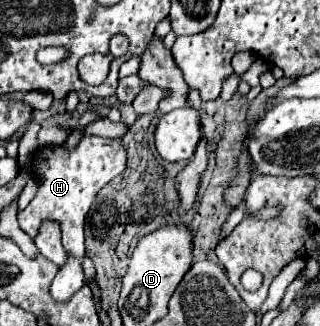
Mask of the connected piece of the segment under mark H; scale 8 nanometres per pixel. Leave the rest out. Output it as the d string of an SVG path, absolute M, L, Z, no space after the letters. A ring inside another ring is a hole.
M83 137L73 151L67 151L63 145L53 145L53 147L41 147L39 151L33 153L33 157L35 157L35 169L39 173L39 191L35 199L27 205L27 209L19 213L19 225L29 237L35 237L41 221L55 219L61 223L62 244L69 258L53 279L49 295L57 303L67 303L85 284L82 268L85 259L85 237L83 237L85 217L99 189L107 185L113 177L123 173L127 153L123 149L123 143L117 139Z

